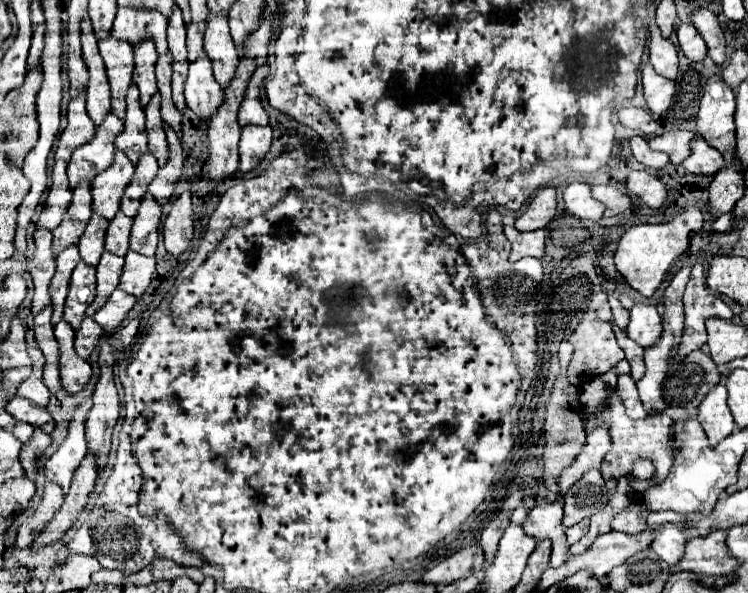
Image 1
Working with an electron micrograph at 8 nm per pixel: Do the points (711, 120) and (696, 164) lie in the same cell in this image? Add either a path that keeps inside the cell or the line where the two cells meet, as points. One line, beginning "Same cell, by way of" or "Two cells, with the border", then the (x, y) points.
Two cells, with the border (698, 136), (702, 137), (712, 148), (715, 148), (722, 154), (726, 166)

